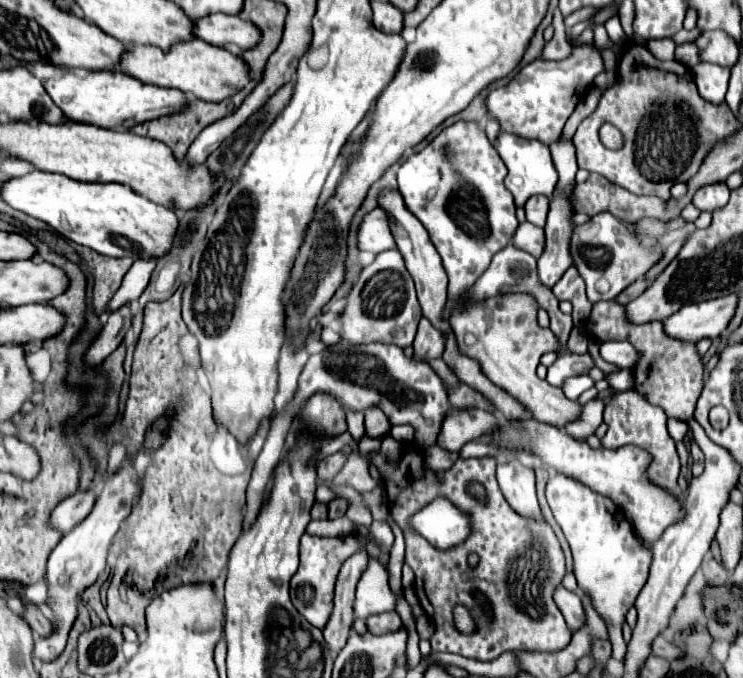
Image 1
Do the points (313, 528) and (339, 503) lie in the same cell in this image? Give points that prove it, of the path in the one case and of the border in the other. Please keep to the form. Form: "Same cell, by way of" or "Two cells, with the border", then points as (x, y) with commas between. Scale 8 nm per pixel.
Two cells, with the border (328, 519), (338, 519), (339, 517), (345, 515)

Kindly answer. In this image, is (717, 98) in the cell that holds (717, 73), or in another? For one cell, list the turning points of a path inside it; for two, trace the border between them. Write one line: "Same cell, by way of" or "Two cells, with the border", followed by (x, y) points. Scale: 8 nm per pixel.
Same cell, by way of (711, 84)

